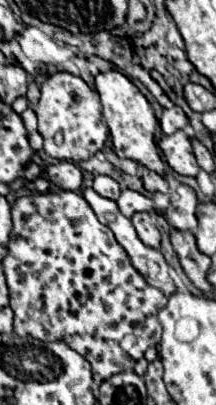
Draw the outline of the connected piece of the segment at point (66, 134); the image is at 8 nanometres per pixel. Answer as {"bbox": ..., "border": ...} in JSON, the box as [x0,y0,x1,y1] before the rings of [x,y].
{"bbox":[34,72,108,164],"border":[[[58,72],[40,86],[40,92],[42,96],[34,112],[38,116],[38,130],[44,136],[44,150],[48,156],[78,164],[102,150],[108,138],[108,128],[102,120],[102,106],[96,90],[88,88],[88,84],[74,74]]]}

